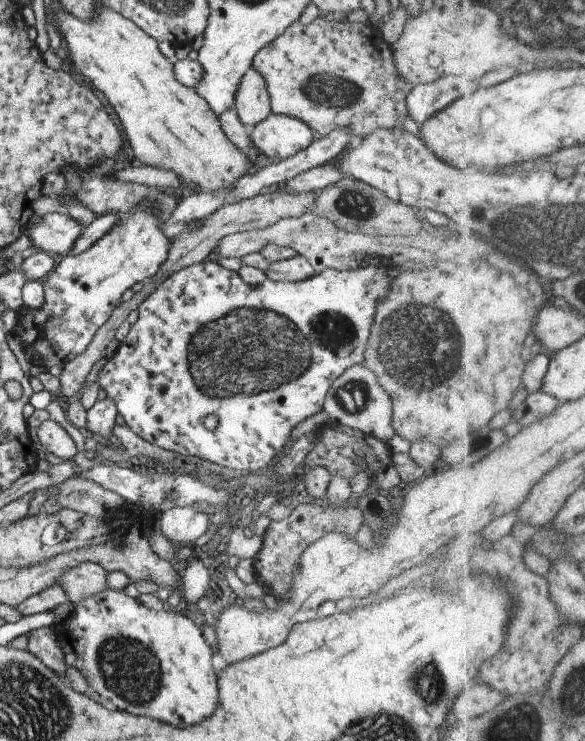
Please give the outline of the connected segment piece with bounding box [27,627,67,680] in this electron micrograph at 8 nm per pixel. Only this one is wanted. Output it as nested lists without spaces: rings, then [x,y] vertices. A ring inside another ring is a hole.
[[[42,627],[30,632],[27,650],[39,658],[52,672],[67,680],[64,653],[54,637],[52,627]]]

